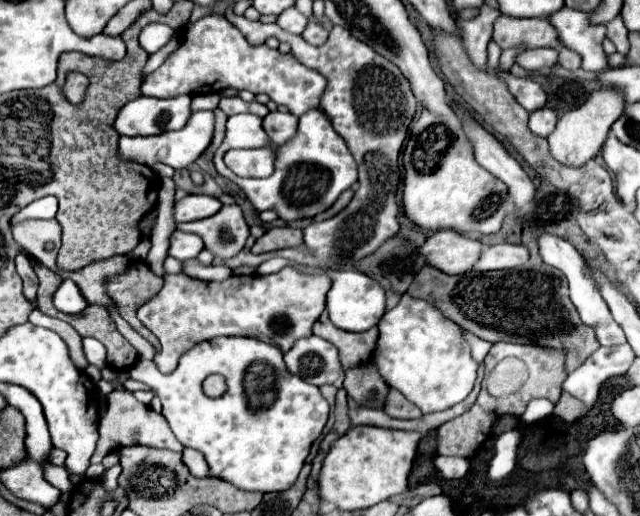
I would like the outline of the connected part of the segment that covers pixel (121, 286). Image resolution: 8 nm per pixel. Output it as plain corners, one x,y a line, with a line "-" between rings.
132,261
128,271
112,277
108,281
108,295
116,301
120,315
142,335
148,337
148,341
156,347
156,352
160,350
160,343
136,317
136,309
144,303
150,301
160,289
164,281
162,277
154,275
144,261

